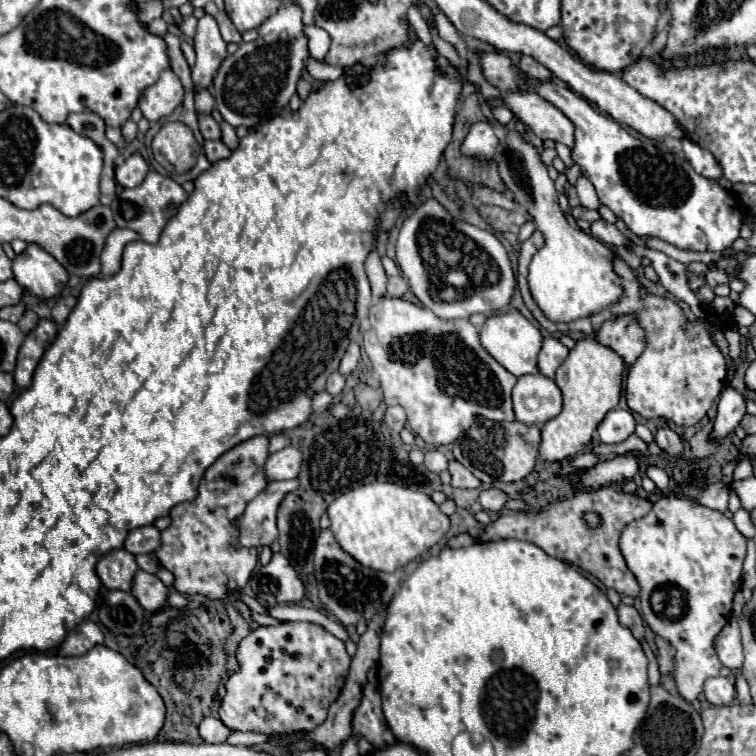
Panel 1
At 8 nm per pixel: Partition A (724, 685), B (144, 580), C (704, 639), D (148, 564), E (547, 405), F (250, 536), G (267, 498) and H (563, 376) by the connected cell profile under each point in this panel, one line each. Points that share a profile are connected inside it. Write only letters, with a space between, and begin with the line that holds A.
A
B
C
D
E
F G
H

